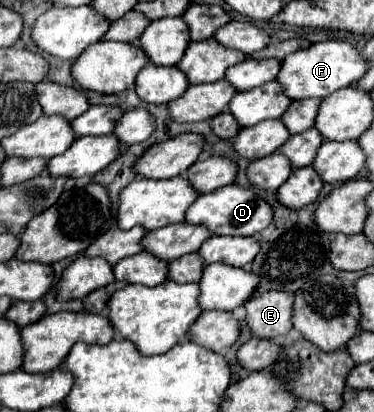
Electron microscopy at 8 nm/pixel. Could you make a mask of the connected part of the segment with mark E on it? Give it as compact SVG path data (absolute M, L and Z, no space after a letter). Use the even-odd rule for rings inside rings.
M268 291L262 295L254 295L246 303L246 323L256 337L282 337L292 329L292 305L294 297L286 291Z

